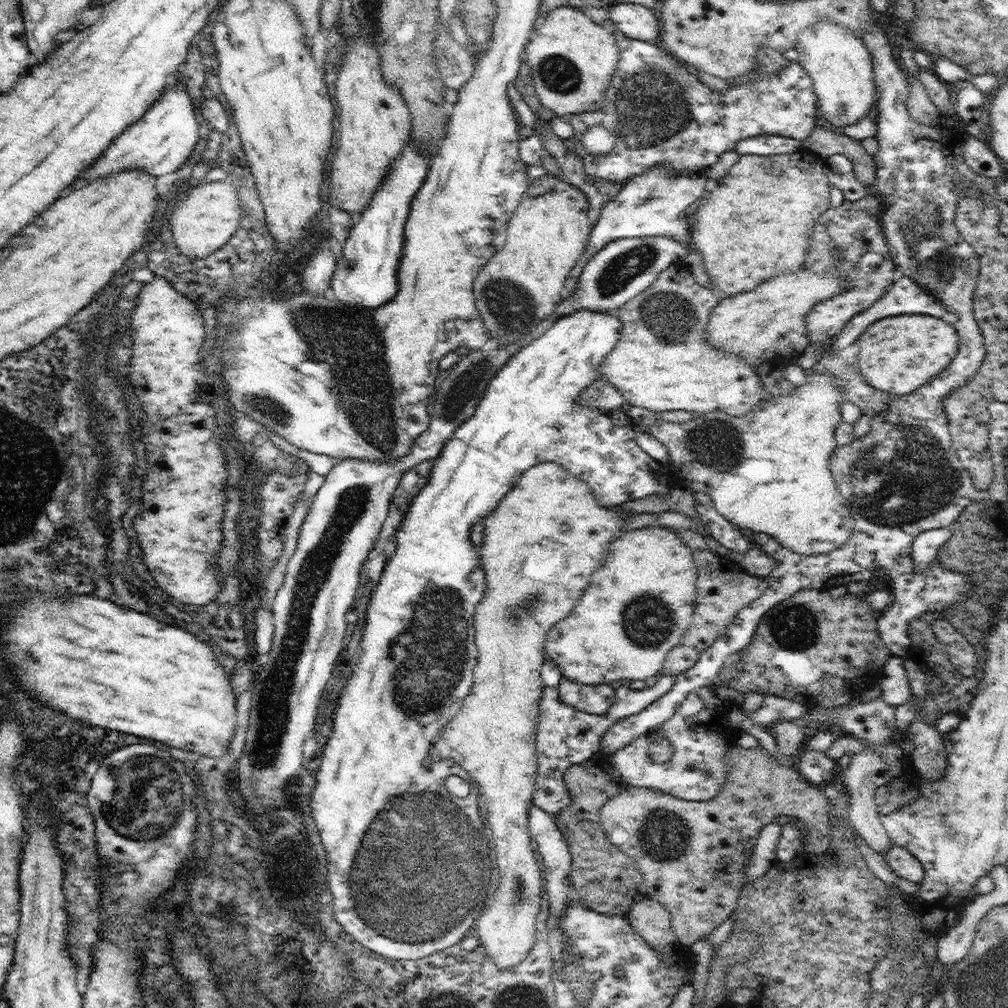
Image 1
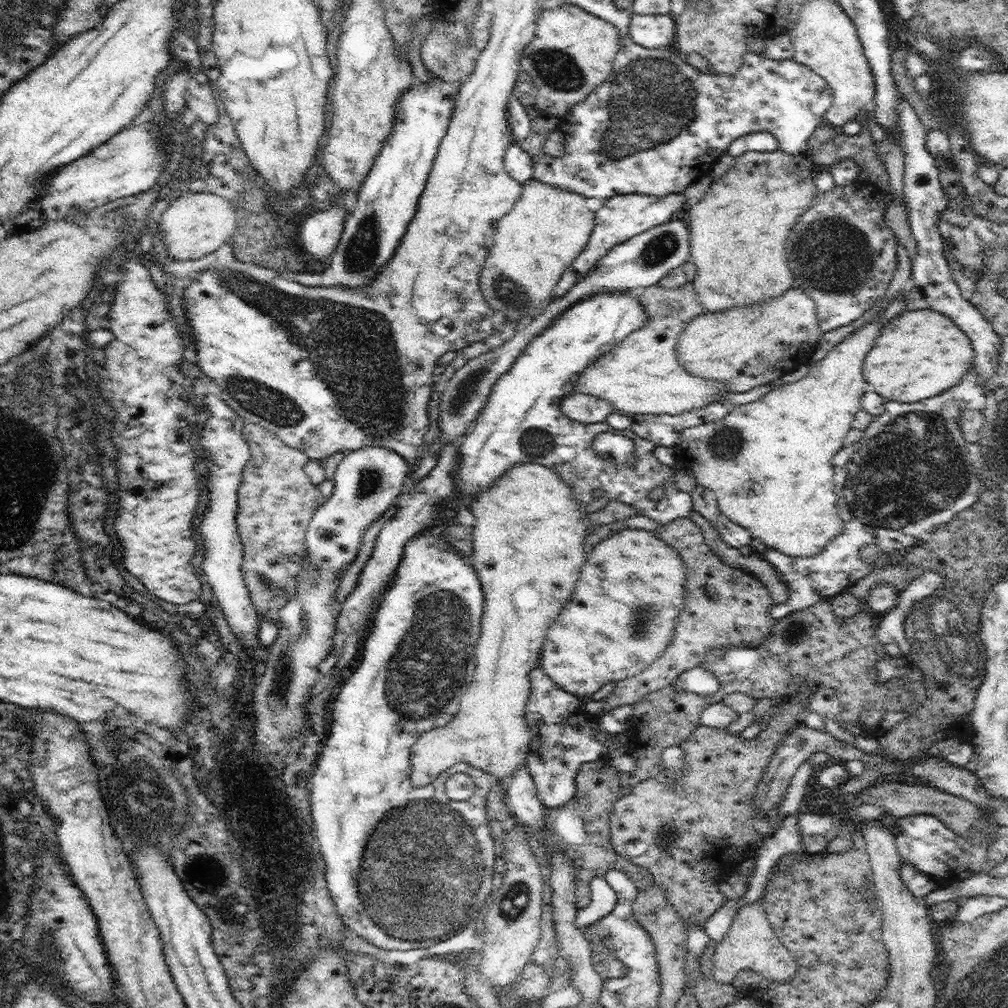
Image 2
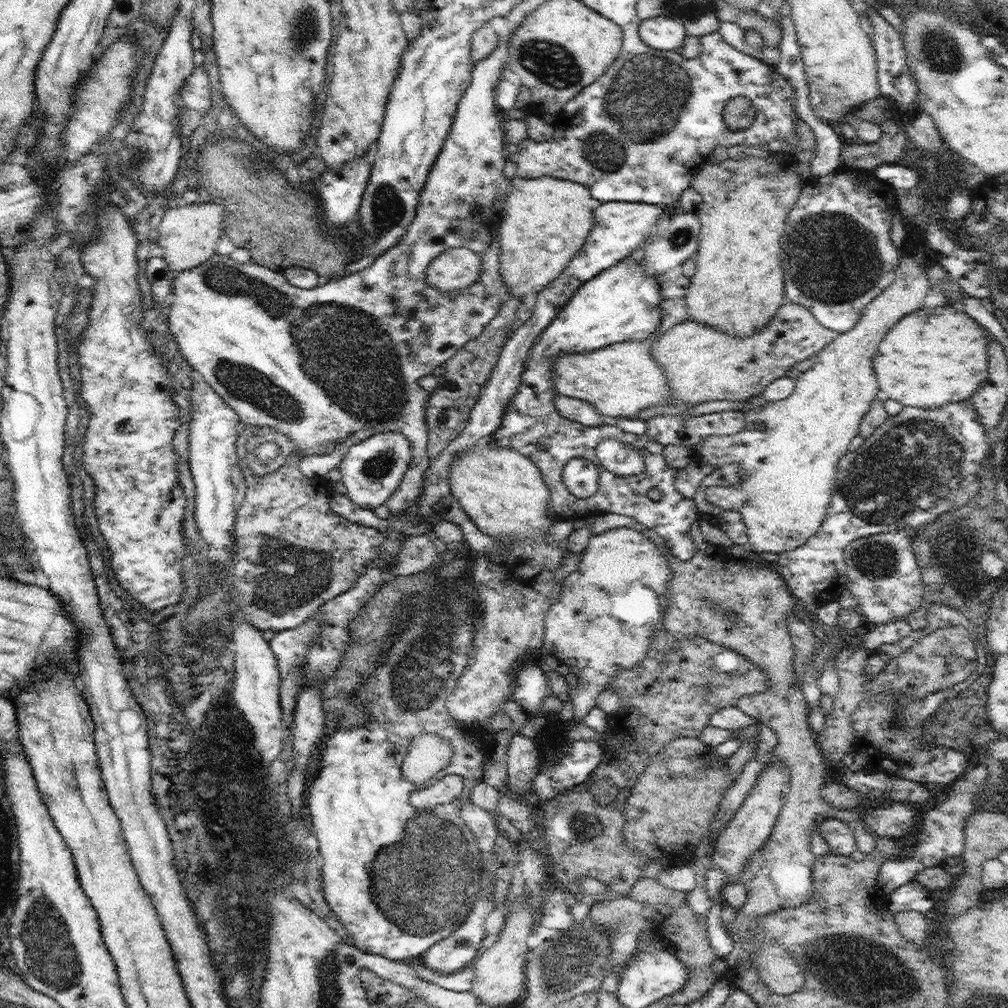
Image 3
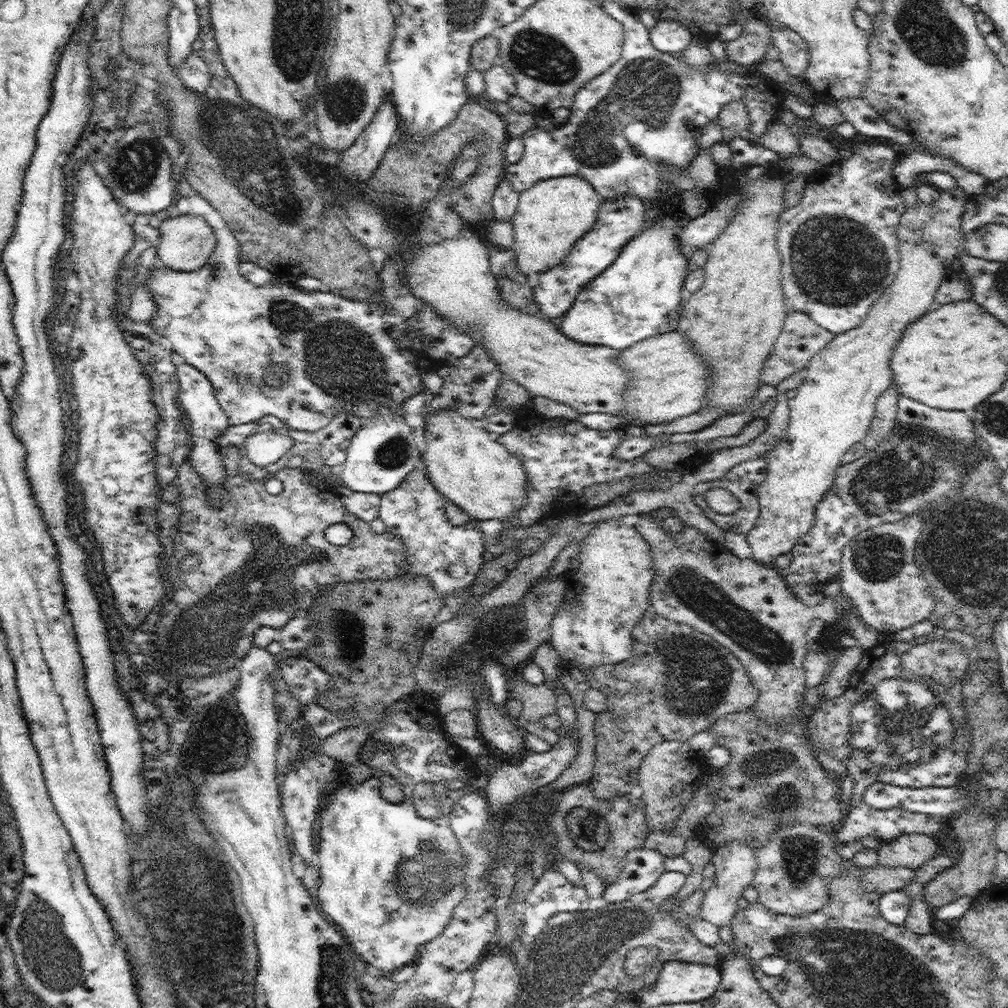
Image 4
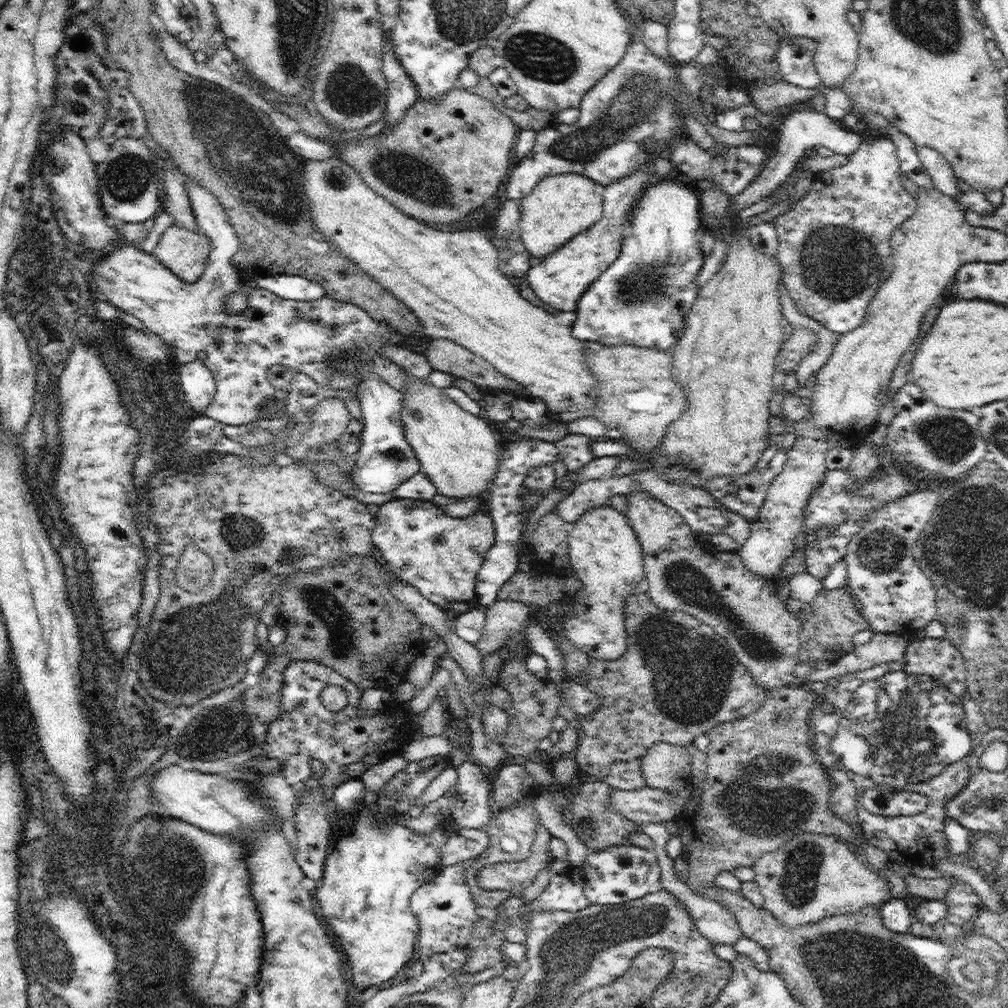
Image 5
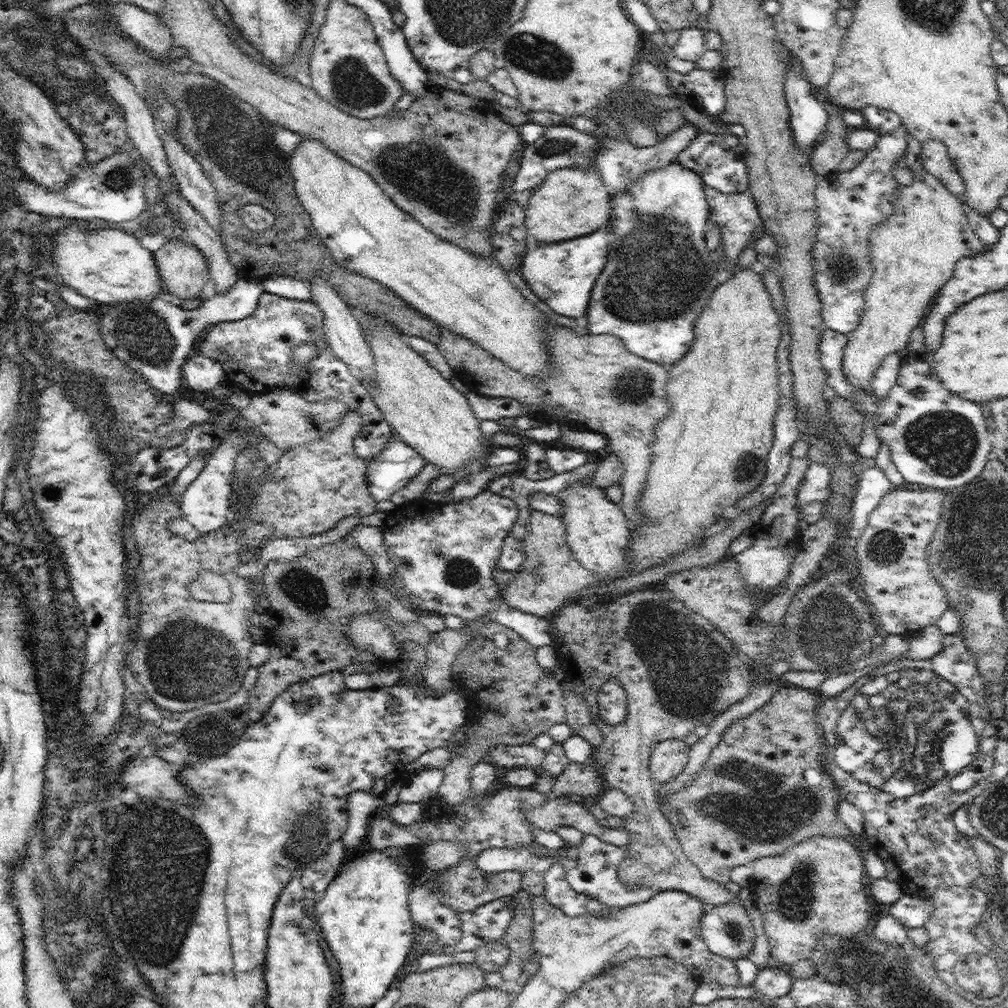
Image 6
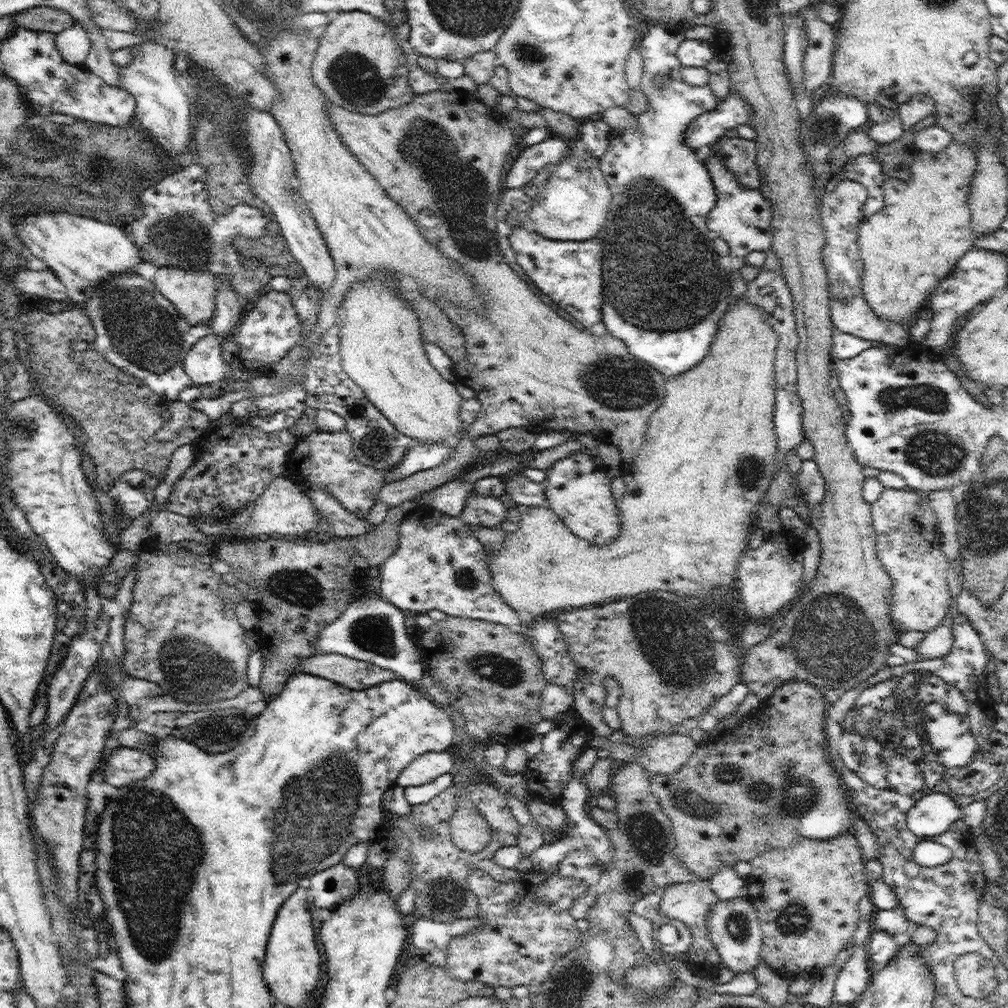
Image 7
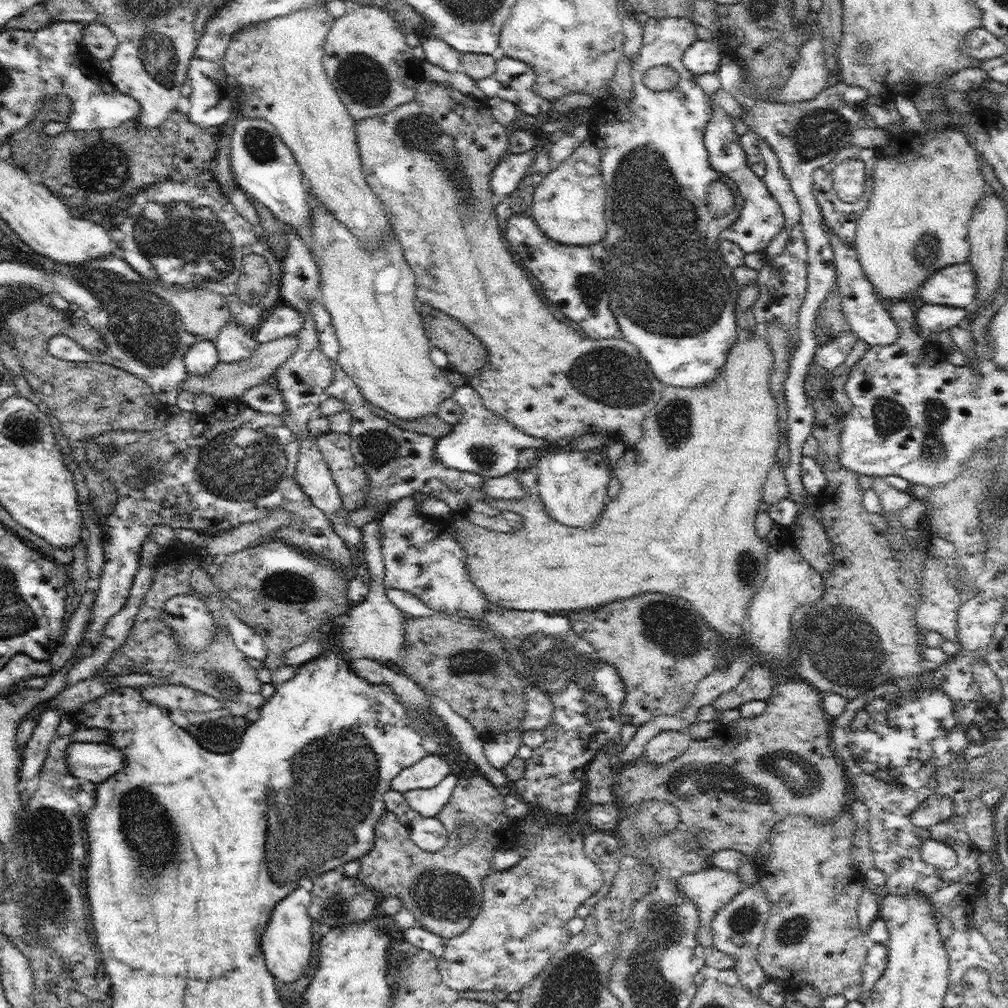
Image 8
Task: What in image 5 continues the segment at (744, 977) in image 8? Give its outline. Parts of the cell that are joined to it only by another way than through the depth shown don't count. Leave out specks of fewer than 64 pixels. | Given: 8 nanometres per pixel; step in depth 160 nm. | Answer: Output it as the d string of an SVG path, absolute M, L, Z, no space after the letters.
M670 870L670 874L666 874L665 889L685 905L704 938L718 944L733 945L738 942L743 937L743 932L730 910L713 898L693 892L687 883L683 882L680 888L680 881L676 882L674 872L675 870Z

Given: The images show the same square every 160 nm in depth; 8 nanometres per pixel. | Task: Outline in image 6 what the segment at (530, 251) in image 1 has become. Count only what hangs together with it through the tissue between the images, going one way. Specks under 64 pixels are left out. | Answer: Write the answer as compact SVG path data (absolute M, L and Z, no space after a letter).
M570 167L553 170L544 182L531 193L525 207L527 234L532 234L540 244L560 242L592 234L610 222L612 194L606 188L596 168Z

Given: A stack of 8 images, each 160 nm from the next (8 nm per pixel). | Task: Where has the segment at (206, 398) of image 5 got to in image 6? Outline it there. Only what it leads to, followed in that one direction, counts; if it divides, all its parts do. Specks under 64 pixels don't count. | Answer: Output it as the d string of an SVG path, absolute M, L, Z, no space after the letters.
M192 354L183 366L183 380L192 391L208 392L225 380L222 365L213 358Z

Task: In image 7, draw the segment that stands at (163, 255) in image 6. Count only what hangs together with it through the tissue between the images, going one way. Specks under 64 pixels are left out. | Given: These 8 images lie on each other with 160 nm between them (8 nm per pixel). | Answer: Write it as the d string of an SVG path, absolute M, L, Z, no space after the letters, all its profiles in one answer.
M160 266L153 283L155 288L178 309L190 326L198 326L212 320L216 310L216 284L218 282L211 272L202 272L199 268Z

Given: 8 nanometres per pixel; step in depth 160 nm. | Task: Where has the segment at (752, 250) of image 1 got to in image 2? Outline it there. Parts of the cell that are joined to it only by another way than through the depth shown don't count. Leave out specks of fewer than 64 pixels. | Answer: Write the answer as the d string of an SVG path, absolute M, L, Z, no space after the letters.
M779 149L768 153L749 151L736 157L728 172L713 181L700 202L688 207L690 260L697 268L692 283L704 312L770 302L797 285L786 260L784 242L794 222L814 204L818 190L813 178L817 168L806 153L790 155Z

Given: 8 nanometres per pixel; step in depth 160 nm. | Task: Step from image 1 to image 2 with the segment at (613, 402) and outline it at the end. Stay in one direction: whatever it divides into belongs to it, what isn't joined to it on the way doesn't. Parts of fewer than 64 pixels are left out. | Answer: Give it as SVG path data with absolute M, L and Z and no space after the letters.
M576 391L564 397L560 407L568 418L584 424L602 423L610 413L616 412L607 400Z

